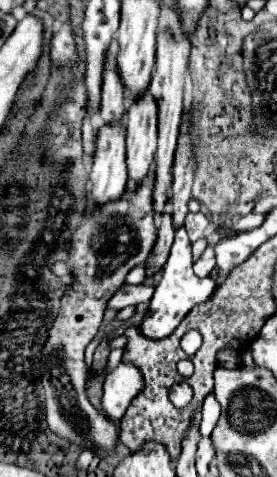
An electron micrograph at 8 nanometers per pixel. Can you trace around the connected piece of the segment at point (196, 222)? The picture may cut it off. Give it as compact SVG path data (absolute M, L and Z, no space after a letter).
M188 212L188 216L186 216L186 222L184 222L184 224L186 224L186 230L188 230L190 242L196 242L198 238L202 238L202 236L206 234L208 226L210 226L208 218L206 218L202 212L196 212L196 214Z

